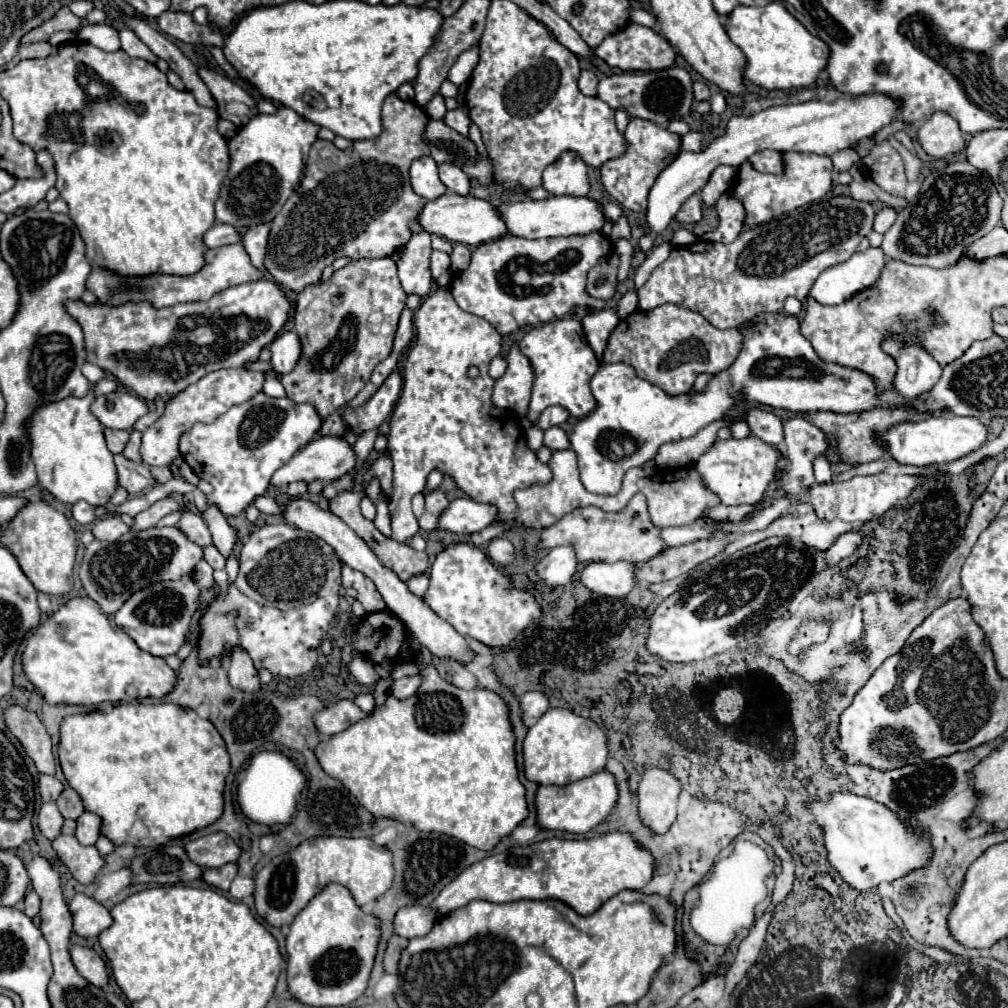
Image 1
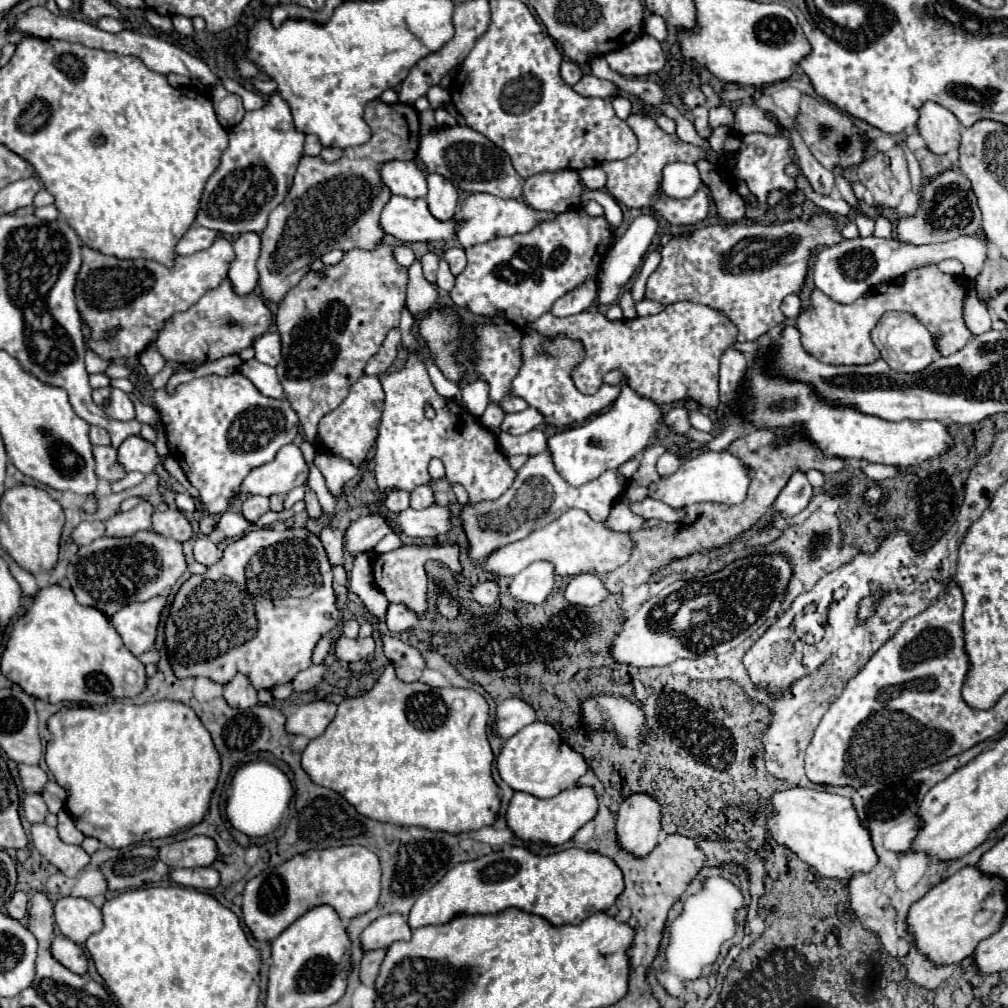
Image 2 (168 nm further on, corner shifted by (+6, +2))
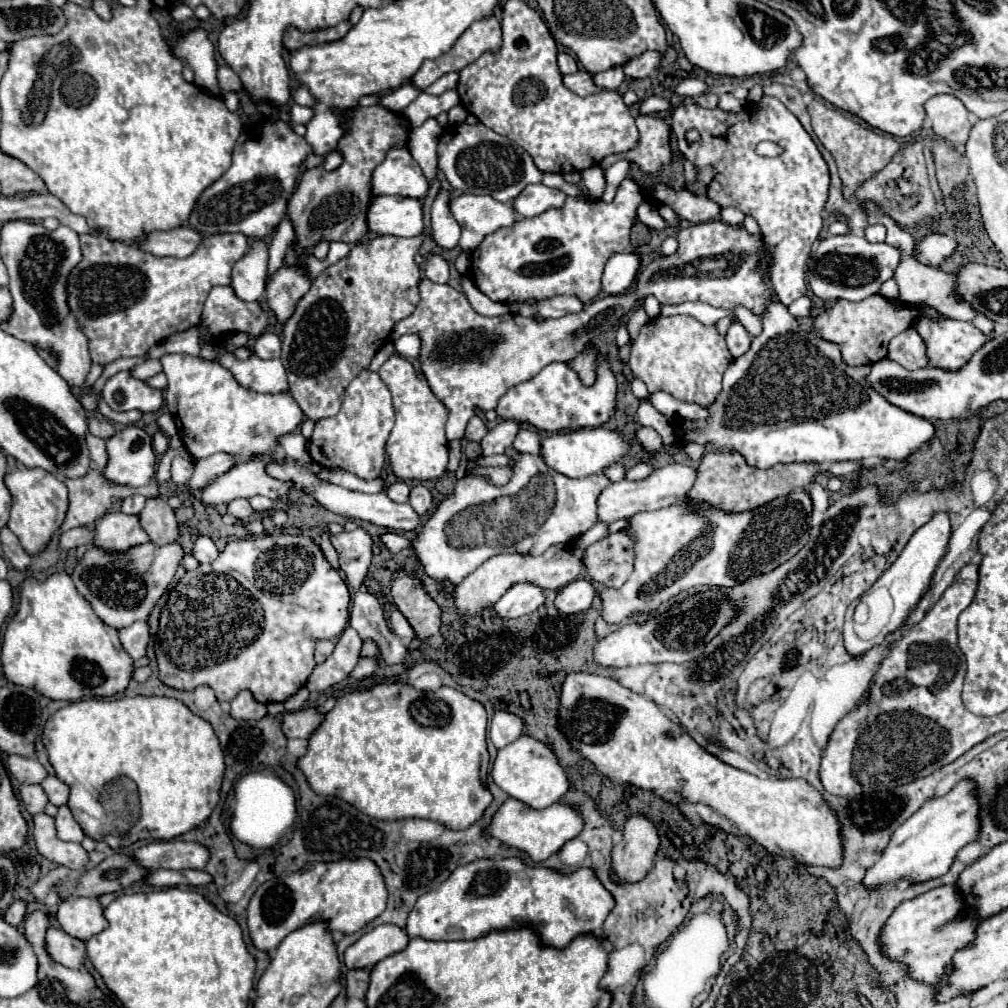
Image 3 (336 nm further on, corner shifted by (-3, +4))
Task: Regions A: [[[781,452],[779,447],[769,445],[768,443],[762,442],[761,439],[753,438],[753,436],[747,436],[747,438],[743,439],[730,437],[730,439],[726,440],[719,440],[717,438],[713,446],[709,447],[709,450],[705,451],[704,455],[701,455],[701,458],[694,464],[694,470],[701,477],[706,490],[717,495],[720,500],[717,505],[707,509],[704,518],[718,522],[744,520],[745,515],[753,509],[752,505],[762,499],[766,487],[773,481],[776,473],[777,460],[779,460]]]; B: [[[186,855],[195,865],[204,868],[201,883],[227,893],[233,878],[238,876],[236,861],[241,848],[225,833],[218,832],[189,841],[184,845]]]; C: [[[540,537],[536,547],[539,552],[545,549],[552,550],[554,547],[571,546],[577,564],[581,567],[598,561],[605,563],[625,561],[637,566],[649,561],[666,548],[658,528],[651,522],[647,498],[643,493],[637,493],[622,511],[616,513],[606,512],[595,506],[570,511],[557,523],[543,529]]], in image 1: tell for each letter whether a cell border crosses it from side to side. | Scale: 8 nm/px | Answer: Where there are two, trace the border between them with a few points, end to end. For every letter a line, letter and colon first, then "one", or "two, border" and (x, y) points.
A: two, border (719, 502), (730, 505), (749, 504), (751, 506)
B: two, border (235, 863), (227, 862), (221, 866), (204, 868)
C: one

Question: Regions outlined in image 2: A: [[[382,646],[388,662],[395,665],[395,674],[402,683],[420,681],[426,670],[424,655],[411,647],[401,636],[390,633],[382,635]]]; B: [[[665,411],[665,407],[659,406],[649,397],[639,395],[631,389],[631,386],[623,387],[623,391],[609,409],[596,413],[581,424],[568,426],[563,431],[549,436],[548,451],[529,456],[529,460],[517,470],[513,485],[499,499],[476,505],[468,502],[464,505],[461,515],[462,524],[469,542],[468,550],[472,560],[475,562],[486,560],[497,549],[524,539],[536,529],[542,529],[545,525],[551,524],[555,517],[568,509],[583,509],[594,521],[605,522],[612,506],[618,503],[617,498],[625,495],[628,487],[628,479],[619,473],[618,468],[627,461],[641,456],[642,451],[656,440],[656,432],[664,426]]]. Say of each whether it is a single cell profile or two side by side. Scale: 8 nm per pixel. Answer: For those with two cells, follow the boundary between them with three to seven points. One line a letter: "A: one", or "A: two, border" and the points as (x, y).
A: one
B: two, border (548, 449), (557, 472), (564, 480), (574, 486), (593, 480), (608, 469), (617, 470)

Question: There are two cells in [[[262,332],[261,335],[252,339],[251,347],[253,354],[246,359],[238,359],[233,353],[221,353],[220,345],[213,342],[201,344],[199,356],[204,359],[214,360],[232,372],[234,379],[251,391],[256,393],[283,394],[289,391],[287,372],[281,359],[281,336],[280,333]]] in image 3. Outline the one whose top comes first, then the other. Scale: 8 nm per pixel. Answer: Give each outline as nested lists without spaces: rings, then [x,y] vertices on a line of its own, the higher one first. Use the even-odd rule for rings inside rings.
[[[270,330],[262,332],[261,335],[252,339],[251,347],[253,354],[260,359],[281,358],[281,336],[280,333],[269,333]]]
[[[213,342],[201,344],[199,356],[220,363],[220,365],[223,365],[228,371],[232,372],[234,379],[242,387],[247,387],[247,389],[256,391],[256,393],[283,394],[283,392],[289,391],[287,372],[281,358],[264,360],[252,354],[246,359],[238,359],[233,353],[221,353],[220,345]]]

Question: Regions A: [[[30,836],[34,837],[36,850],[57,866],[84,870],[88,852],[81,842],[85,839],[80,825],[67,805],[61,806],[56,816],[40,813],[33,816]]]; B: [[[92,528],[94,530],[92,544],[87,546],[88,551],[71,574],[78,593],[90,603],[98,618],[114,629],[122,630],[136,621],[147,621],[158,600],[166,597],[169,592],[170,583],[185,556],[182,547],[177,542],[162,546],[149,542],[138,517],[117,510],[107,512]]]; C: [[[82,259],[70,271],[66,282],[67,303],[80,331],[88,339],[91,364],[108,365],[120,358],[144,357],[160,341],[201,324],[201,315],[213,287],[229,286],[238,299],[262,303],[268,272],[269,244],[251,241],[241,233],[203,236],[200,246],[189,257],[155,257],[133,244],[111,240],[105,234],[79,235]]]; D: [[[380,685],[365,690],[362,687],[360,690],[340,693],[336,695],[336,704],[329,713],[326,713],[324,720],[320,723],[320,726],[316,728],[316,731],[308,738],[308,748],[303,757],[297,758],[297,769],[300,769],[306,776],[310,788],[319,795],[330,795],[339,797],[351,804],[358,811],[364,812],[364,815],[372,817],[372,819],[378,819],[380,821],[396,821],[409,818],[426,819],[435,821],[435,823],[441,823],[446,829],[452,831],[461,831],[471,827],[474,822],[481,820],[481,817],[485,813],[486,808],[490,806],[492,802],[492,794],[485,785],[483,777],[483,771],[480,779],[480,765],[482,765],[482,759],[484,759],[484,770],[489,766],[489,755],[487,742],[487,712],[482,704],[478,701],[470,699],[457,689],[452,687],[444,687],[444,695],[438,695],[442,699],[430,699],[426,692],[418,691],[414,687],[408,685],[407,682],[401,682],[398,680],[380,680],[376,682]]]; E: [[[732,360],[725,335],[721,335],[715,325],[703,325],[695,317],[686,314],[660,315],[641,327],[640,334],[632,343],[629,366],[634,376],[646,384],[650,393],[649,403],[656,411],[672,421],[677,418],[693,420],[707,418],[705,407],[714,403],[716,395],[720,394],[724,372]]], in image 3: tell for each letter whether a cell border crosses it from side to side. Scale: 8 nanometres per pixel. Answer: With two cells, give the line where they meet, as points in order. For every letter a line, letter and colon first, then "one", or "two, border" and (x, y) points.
A: two, border (55, 817), (56, 834), (64, 841), (80, 843)
B: two, border (148, 542), (137, 544), (124, 551), (106, 551), (99, 546), (91, 545)
C: two, border (251, 243), (245, 253), (233, 265), (229, 285)
D: one
E: two, border (650, 394), (656, 390), (665, 390), (680, 400), (695, 402), (704, 408)

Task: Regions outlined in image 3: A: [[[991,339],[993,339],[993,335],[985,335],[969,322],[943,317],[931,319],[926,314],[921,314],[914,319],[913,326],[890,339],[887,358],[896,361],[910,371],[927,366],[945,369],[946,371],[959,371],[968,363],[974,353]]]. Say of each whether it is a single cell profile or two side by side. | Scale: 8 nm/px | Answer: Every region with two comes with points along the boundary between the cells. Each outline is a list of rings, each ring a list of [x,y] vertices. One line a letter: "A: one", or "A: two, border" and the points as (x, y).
A: two, border (914, 325), (916, 332), (925, 345), (925, 354), (929, 365)

